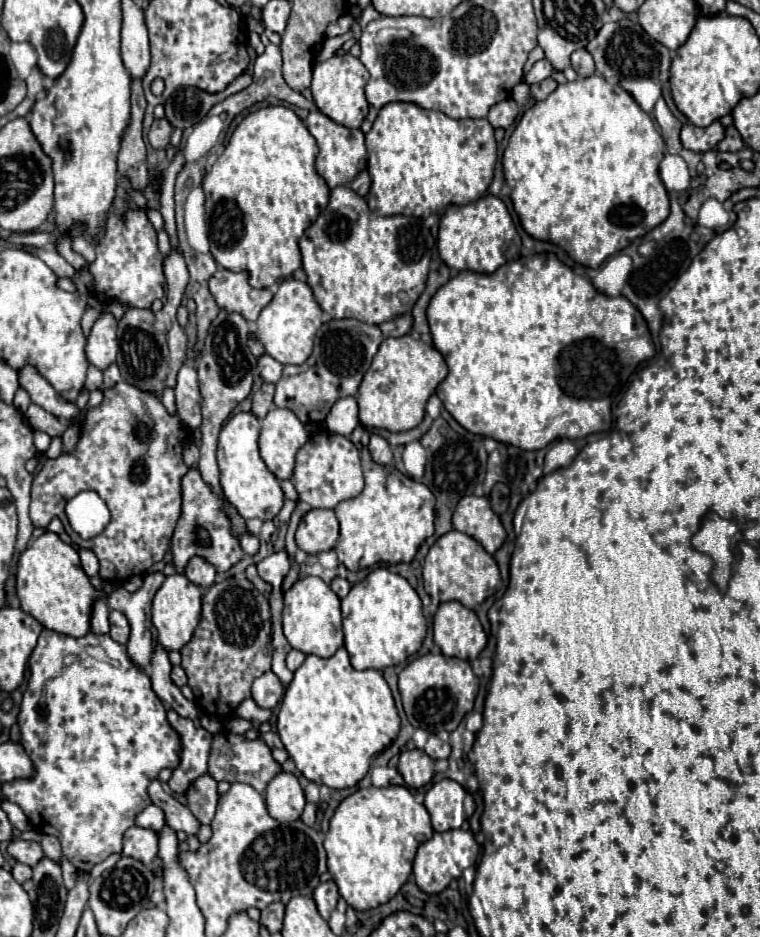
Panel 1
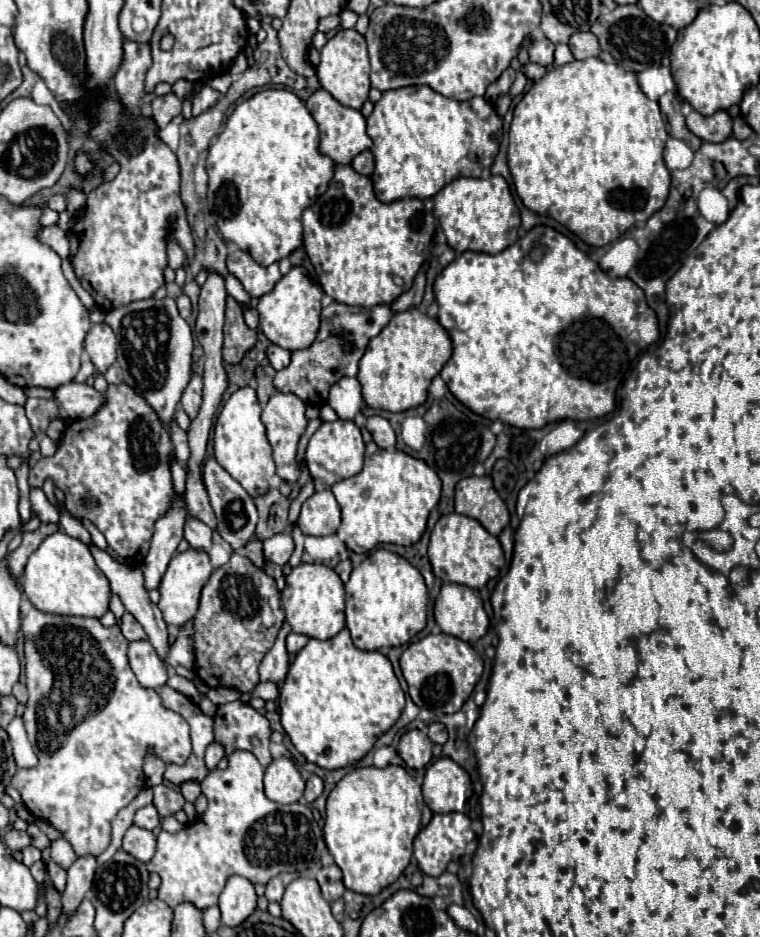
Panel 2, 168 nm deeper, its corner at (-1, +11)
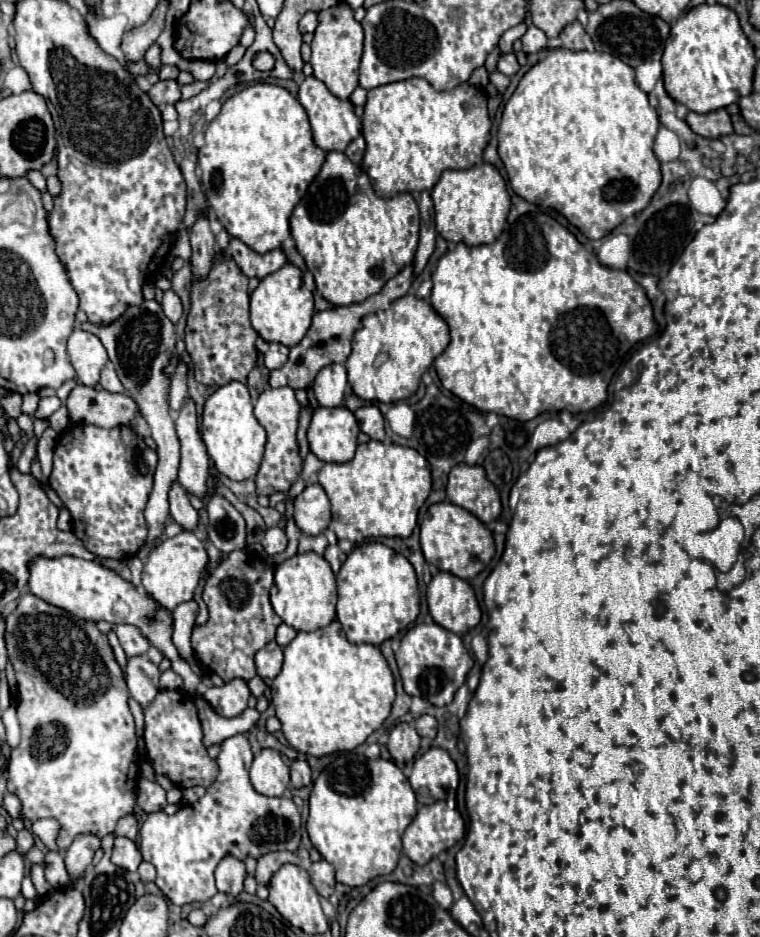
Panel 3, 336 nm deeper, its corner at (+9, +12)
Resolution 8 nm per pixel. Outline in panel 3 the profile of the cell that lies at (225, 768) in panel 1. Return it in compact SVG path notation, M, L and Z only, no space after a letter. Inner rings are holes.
M233 680L227 682L221 688L205 688L203 698L211 704L211 708L223 716L223 718L235 718L247 708L249 700L249 688L245 680Z

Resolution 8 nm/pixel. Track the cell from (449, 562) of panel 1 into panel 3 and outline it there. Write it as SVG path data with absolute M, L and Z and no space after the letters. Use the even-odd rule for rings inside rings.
M451 502L433 504L421 524L421 548L429 564L437 566L441 572L449 572L463 580L475 578L493 558L495 542L493 534L485 524L481 524L471 512Z

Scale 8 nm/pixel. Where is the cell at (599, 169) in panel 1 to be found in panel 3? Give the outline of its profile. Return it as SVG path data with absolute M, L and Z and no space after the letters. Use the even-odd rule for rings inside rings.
M559 48L535 64L507 100L499 124L499 156L517 196L557 210L589 240L599 240L629 216L641 212L657 192L661 184L659 160L653 154L657 128L657 112L649 106L647 94L635 84L631 66L611 54Z

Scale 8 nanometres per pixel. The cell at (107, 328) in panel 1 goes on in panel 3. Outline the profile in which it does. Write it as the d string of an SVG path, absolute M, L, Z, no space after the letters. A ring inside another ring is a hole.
M75 330L69 336L67 352L77 378L85 386L95 386L99 382L99 372L107 364L107 350L103 342L85 330Z

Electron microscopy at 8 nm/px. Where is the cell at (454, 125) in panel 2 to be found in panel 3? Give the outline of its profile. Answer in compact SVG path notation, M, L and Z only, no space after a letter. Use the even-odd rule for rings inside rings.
M409 78L369 90L363 114L367 150L363 172L379 196L431 190L443 170L473 168L491 138L488 97L471 84L437 92L423 78Z

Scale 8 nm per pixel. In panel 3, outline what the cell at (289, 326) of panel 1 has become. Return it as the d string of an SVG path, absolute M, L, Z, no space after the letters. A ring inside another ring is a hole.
M285 264L281 270L265 276L250 294L250 321L265 342L277 342L287 348L297 346L311 326L311 316L313 294L305 288L301 270L293 264Z

